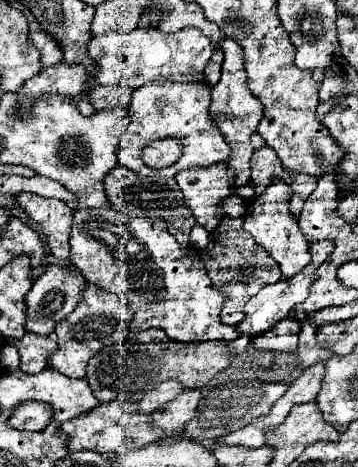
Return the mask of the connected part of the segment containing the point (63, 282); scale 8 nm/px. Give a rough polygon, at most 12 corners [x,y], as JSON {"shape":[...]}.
{"shape":[[47,266],[25,298],[27,330],[51,334],[79,306],[87,280]]}

